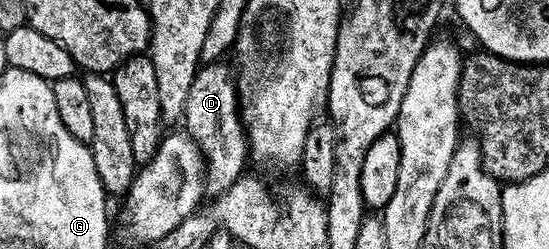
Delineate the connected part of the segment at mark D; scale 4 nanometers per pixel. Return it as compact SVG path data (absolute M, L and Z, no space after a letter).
M224 62L201 63L191 83L182 117L183 129L200 148L206 169L206 188L212 194L225 192L246 172L248 137L244 121L240 119L234 72L229 68Z

